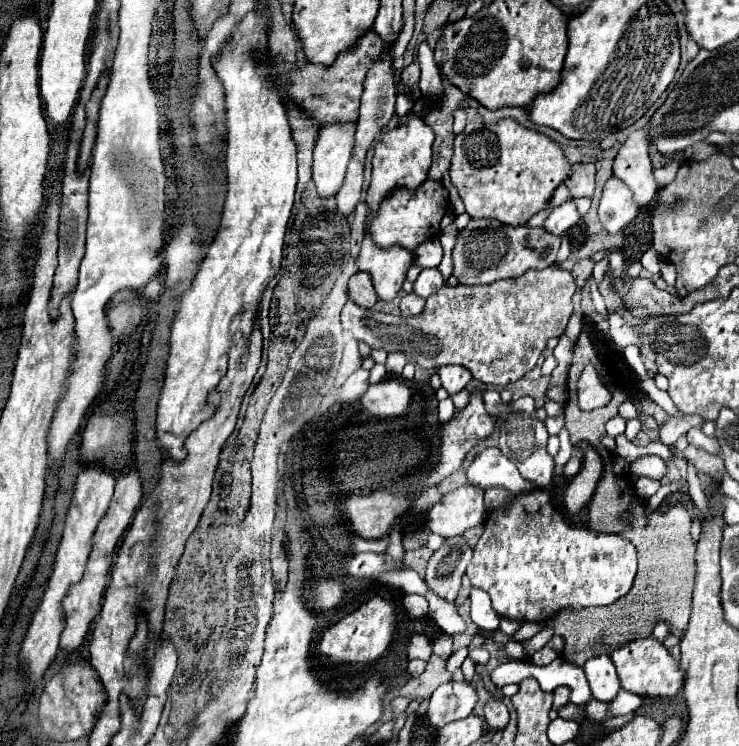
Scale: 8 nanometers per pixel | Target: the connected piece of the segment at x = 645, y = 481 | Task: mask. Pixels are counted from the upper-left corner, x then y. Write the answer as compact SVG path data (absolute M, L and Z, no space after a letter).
M639 477L637 483L635 483L635 493L641 499L649 499L657 489L659 489L659 481L653 481L649 477Z

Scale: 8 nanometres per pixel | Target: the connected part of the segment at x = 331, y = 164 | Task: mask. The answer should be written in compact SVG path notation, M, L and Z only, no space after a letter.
M333 121L319 131L313 151L313 179L321 199L331 199L343 185L353 151L355 123Z

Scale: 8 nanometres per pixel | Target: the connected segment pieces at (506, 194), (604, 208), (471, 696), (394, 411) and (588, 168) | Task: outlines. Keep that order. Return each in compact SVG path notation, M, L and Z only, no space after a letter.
M499 119L495 123L467 123L465 131L455 137L449 173L453 187L457 187L473 219L497 219L505 225L525 225L535 213L549 205L553 191L571 175L571 163L565 159L561 147L547 135L527 129L515 119Z
M611 177L605 183L603 197L599 203L599 219L601 225L609 233L621 231L625 225L629 225L639 212L639 205L633 201L633 191L619 179Z
M449 681L449 683L437 687L437 691L431 695L427 717L433 727L441 729L443 725L447 725L451 721L471 715L473 707L477 705L477 699L479 697L477 697L477 691L473 689L473 685Z
M399 379L371 385L361 397L361 411L377 417L401 417L411 403L411 389Z
M573 165L573 175L565 181L575 197L593 197L595 191L595 165Z

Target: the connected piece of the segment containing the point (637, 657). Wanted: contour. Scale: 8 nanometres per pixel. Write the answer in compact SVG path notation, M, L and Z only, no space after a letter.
M651 635L637 637L637 639L621 645L617 651L613 651L611 657L613 657L613 663L617 667L621 687L637 693L641 697L669 699L669 697L675 697L685 683L685 671L681 671L679 661L675 661L669 653L669 649Z

